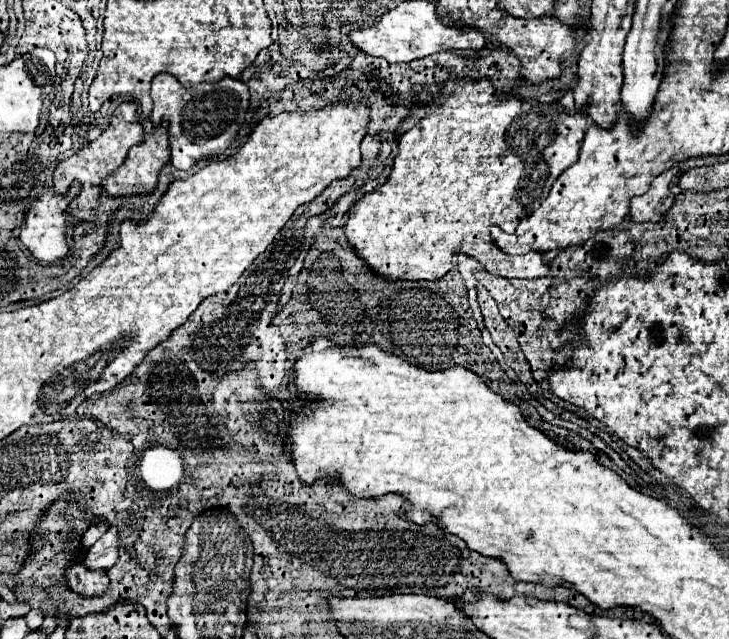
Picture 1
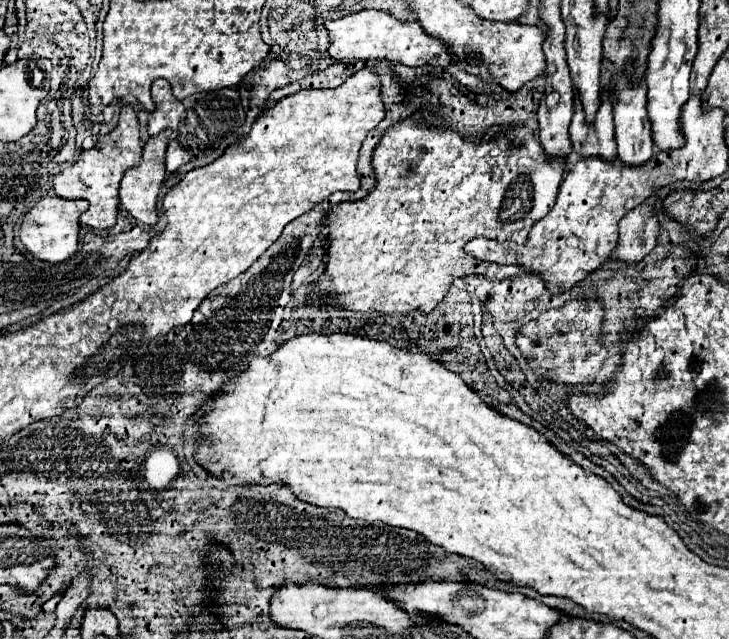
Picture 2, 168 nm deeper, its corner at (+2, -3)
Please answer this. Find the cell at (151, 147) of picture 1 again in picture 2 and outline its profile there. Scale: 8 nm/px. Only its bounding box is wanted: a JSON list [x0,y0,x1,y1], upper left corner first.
[119,130,169,224]

